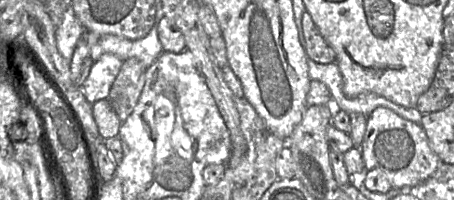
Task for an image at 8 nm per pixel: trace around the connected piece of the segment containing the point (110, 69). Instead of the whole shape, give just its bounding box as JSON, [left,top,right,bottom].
[79,53,123,103]

